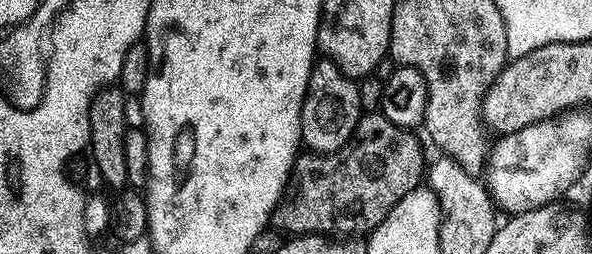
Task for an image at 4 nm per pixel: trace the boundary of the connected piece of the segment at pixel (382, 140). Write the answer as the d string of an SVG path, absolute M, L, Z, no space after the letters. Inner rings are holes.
M366 113L358 120L354 136L342 146L340 151L333 151L331 155L320 155L317 153L302 153L297 156L296 169L290 173L290 181L286 185L286 194L282 197L277 211L272 216L273 226L283 227L286 231L294 231L295 236L305 235L307 233L369 233L375 227L380 225L380 221L384 221L384 217L388 217L390 210L397 205L400 200L408 193L412 193L423 182L424 172L427 170L428 162L422 156L423 140L417 139L415 132L408 127L401 127L392 121L388 121L388 117L384 117L380 113Z

